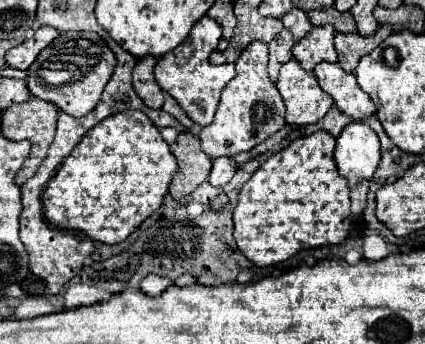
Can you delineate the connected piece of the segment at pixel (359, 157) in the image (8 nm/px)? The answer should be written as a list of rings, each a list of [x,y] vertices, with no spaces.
[[[351,122],[337,138],[335,162],[339,174],[355,188],[363,180],[371,180],[381,160],[379,138],[363,122]]]

